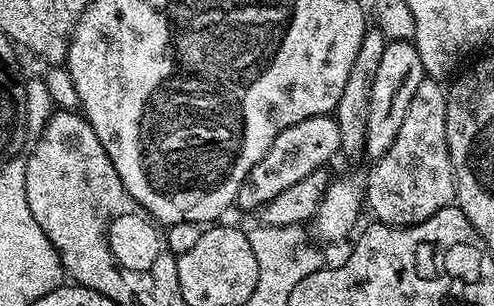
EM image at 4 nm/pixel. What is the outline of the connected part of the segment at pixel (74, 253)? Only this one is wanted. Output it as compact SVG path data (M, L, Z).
M62 109L52 112L48 116L43 133L31 155L26 156L25 165L25 201L29 201L29 213L33 213L33 221L41 225L41 233L49 237L53 249L59 255L59 262L68 276L71 275L76 284L87 287L91 284L89 275L89 249L85 243L85 223L87 223L87 211L89 211L89 195L93 195L95 185L99 187L120 187L121 177L117 177L117 169L113 169L113 161L105 153L104 146L93 132L92 126L86 118L75 111L64 111Z

